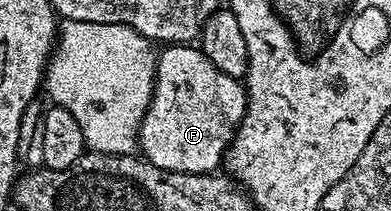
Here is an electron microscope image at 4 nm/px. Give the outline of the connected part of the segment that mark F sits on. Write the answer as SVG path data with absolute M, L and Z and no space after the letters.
M192 44L165 45L156 59L152 102L140 125L139 153L163 170L211 174L223 163L247 103L241 79L218 72L203 50Z

